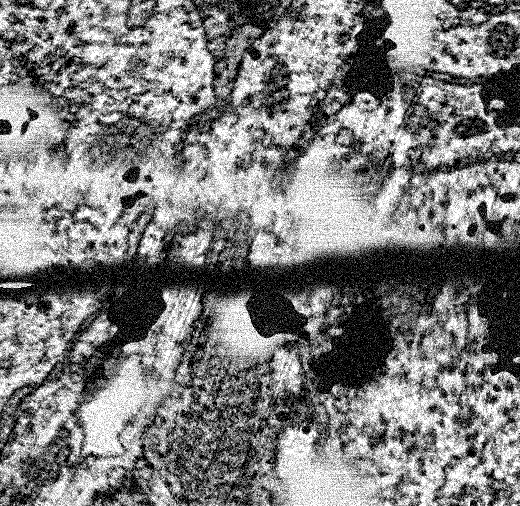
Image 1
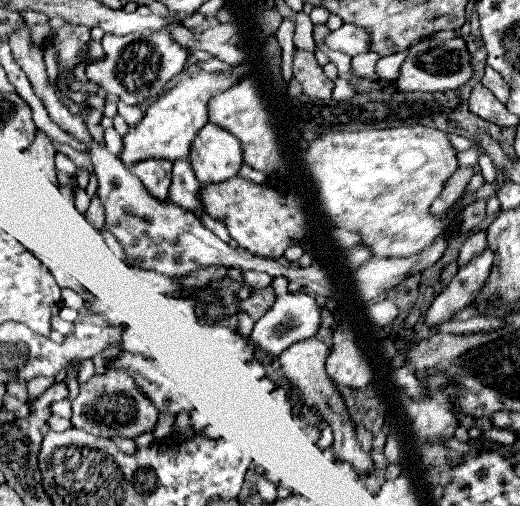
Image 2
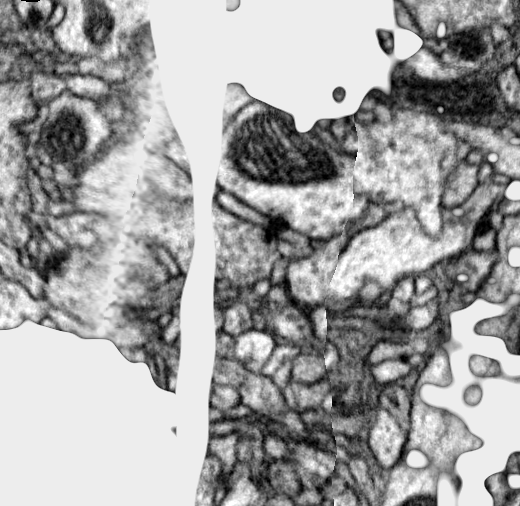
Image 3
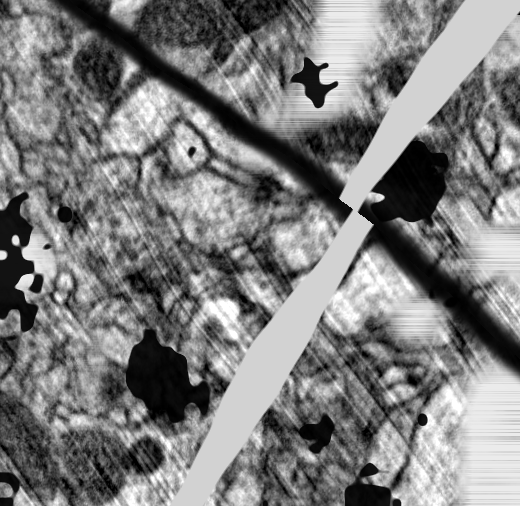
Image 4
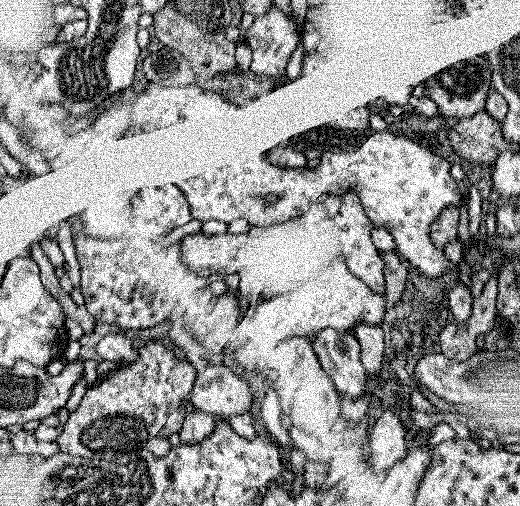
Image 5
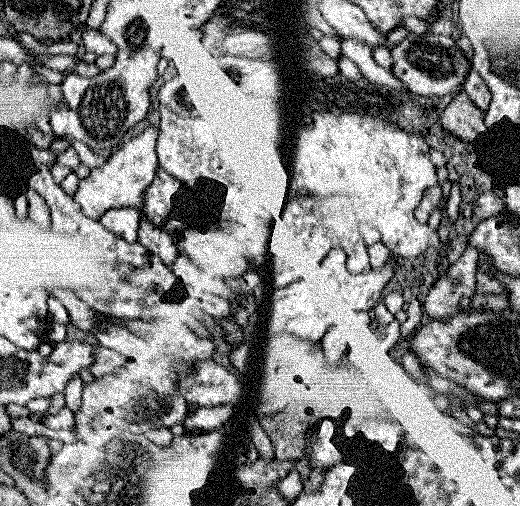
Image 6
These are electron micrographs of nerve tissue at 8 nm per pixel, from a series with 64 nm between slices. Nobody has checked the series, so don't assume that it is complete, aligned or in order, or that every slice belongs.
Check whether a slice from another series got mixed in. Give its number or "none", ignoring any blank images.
1

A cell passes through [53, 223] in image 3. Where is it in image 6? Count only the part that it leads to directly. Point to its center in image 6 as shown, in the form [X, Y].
[124, 222]

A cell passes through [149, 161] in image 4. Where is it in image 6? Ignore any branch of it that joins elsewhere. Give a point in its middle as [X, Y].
[160, 243]

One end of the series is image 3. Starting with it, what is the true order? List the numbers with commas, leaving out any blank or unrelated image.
3, 4, 2, 6, 5

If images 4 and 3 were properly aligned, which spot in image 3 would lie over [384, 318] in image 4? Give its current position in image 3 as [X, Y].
[371, 297]

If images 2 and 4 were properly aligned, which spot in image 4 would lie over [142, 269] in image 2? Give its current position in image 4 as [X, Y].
[103, 271]

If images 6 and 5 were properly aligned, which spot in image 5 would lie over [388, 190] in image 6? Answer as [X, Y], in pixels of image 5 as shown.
[402, 199]

